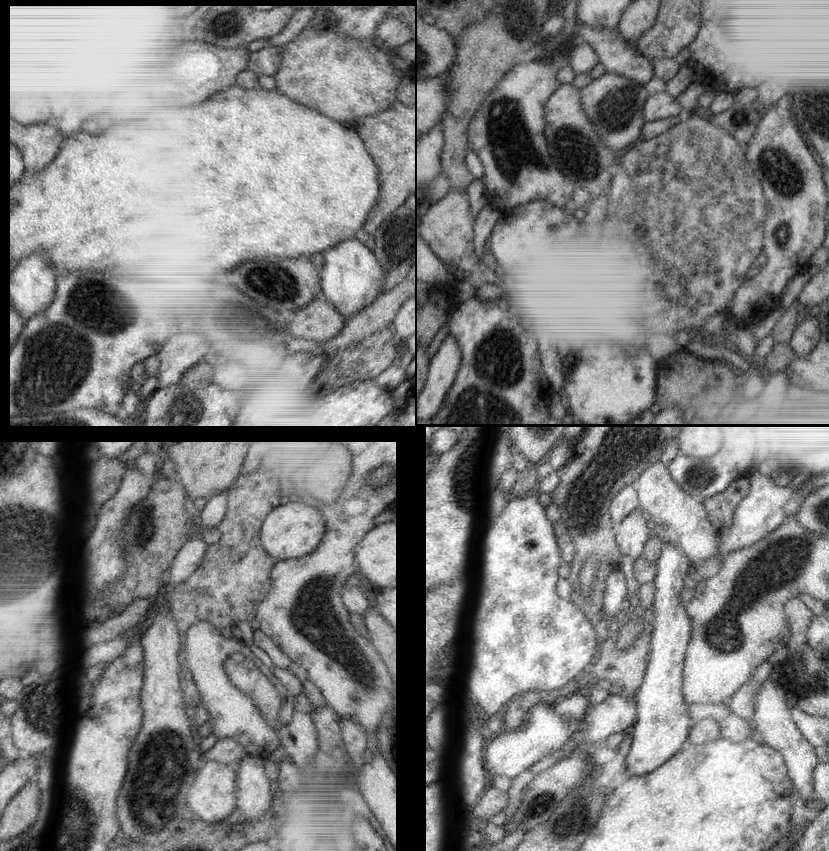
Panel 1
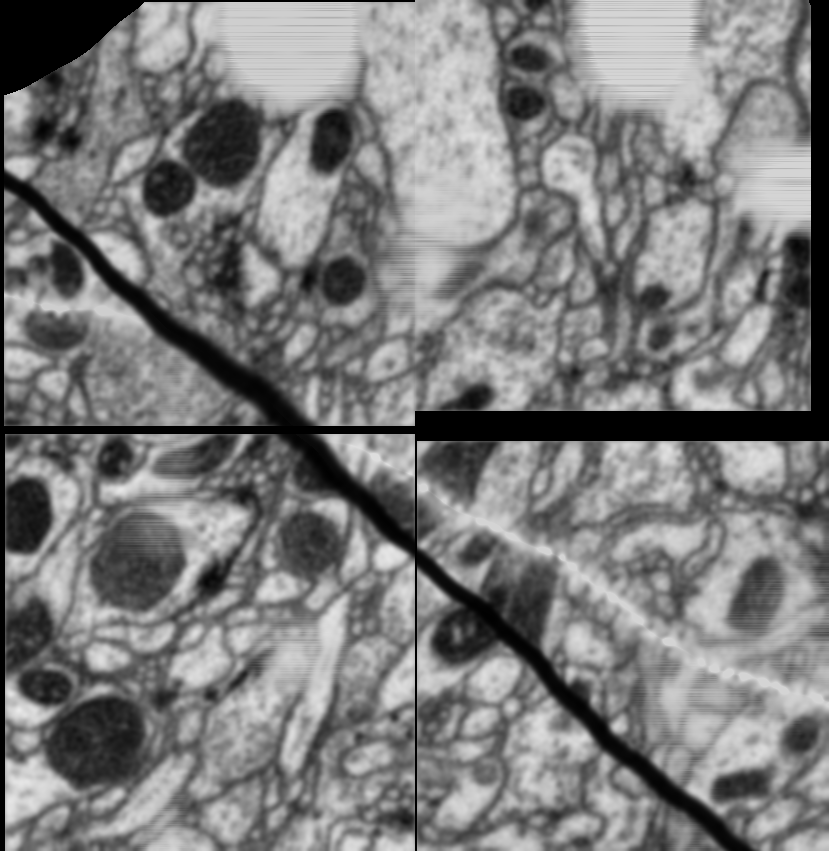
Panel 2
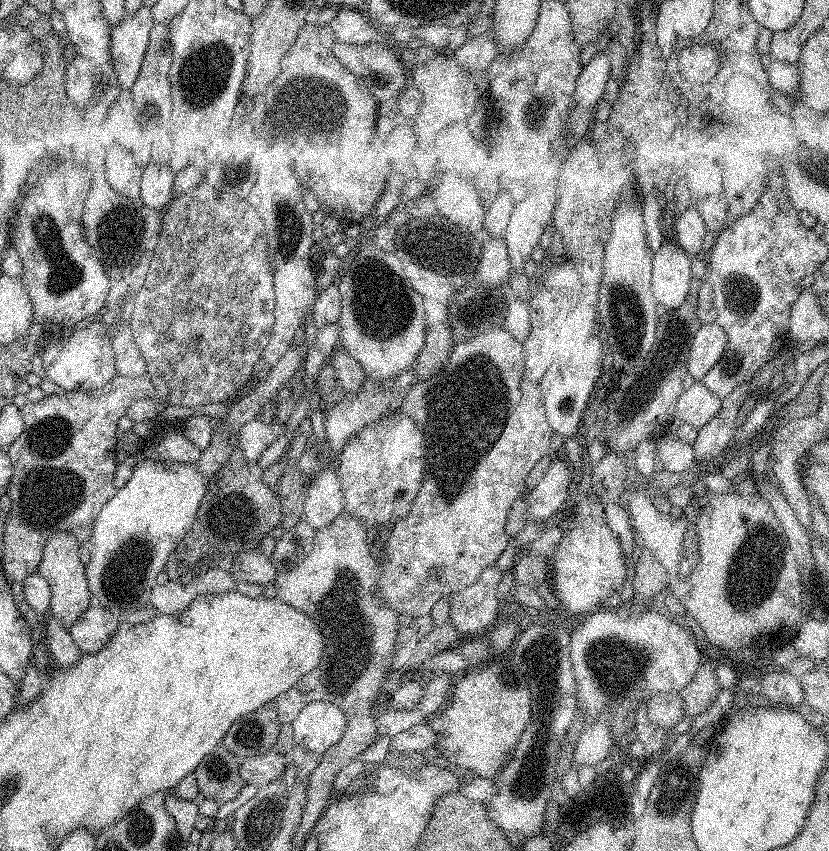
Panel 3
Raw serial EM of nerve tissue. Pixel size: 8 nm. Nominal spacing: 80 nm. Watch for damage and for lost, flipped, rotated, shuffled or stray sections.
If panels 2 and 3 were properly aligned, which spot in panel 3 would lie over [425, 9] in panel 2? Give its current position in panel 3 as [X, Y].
[131, 746]

